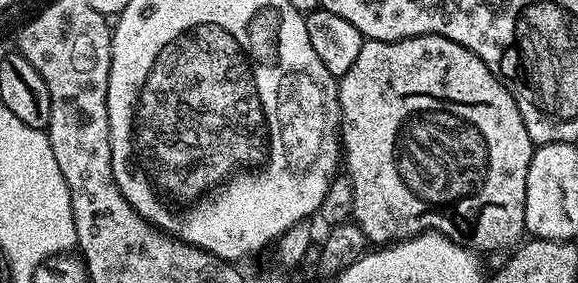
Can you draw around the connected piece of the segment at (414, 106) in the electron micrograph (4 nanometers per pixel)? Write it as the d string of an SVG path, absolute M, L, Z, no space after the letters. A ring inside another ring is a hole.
M424 34L414 38L404 38L398 42L375 42L365 40L359 49L359 56L351 64L347 72L339 78L337 84L339 108L341 109L341 149L343 166L347 169L347 177L355 188L355 204L352 221L365 233L366 239L373 244L392 244L403 242L407 238L416 238L418 234L441 234L453 242L460 242L474 251L505 250L516 247L526 233L525 228L525 193L527 192L527 168L531 168L531 156L535 143L527 132L527 124L523 124L523 116L511 96L511 92L499 81L463 44L455 44L455 40L447 40L443 36Z

